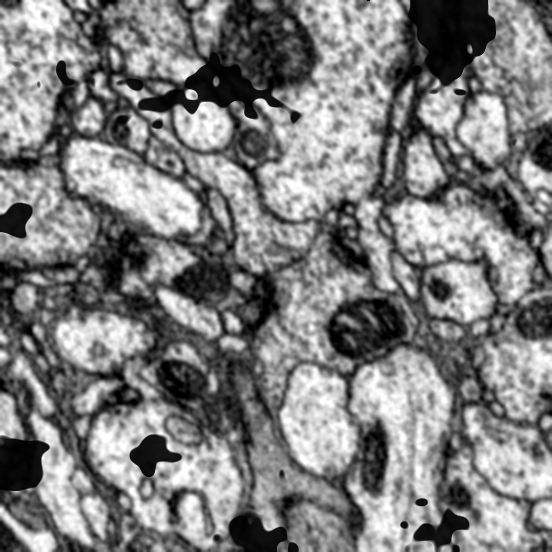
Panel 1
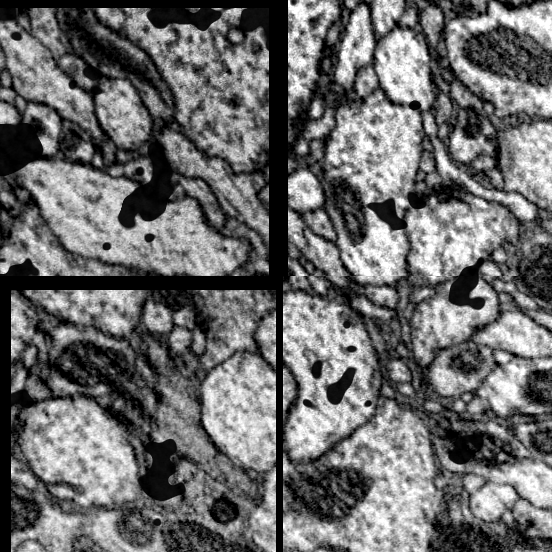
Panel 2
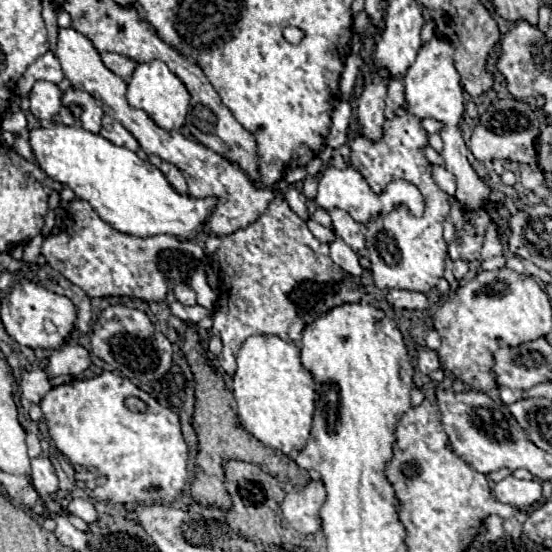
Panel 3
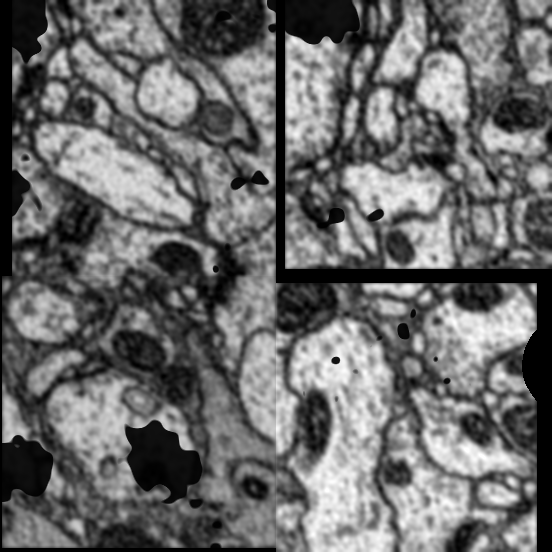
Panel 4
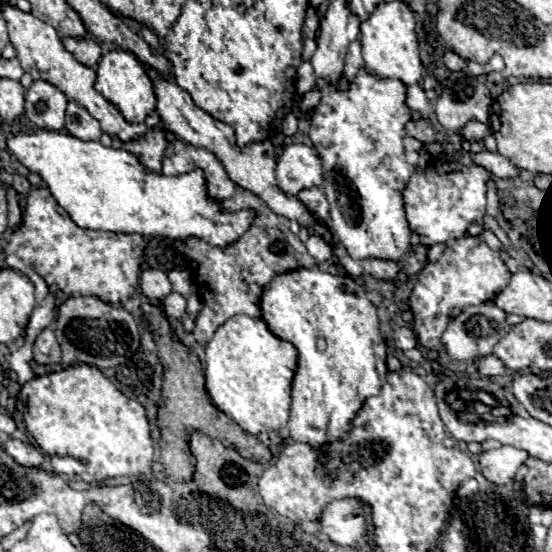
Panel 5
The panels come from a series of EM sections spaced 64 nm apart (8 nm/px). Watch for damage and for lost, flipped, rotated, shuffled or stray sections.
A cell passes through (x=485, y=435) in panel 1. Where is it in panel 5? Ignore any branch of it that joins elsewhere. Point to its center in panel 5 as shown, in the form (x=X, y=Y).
(x=473, y=409)

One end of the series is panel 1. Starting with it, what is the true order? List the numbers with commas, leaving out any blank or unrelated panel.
1, 4, 3, 5, 2

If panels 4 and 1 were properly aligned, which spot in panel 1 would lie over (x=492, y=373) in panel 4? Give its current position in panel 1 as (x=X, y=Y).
(x=551, y=398)

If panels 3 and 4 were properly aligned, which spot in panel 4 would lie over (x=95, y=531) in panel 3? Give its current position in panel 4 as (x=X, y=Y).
(x=97, y=526)

